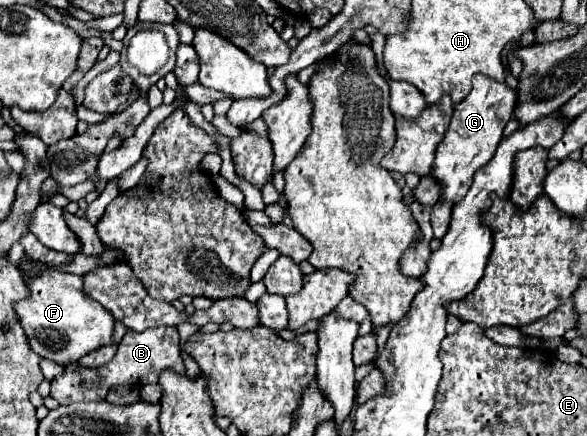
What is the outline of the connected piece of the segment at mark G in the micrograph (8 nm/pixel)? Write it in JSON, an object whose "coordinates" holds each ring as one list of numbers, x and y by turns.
{"coordinates":[[484,74,474,76,472,84,472,92,466,96,466,100,454,108,448,132,436,150,436,160,430,176,442,188,442,202,460,202,466,196,472,186,474,172,490,162,502,140,504,126,512,118,512,108,516,102,516,92,512,88,508,88,504,82,494,82]]}

